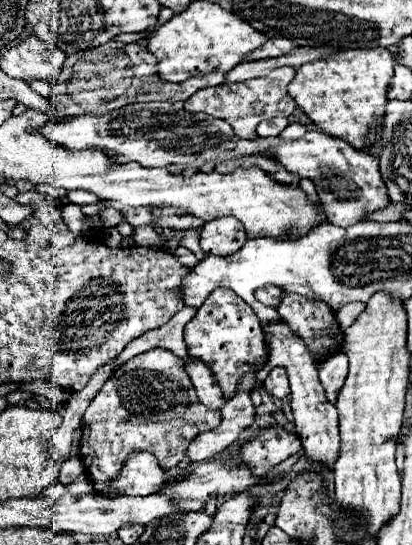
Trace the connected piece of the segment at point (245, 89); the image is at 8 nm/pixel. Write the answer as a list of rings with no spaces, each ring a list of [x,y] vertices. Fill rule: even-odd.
[[[280,67],[258,79],[250,79],[242,83],[224,83],[220,87],[200,89],[198,93],[194,93],[192,99],[184,103],[184,109],[190,113],[208,113],[212,117],[224,119],[234,127],[238,137],[256,139],[258,137],[256,127],[260,121],[272,119],[272,117],[288,117],[296,109],[296,103],[292,101],[286,89],[288,83],[294,79],[294,75],[296,75],[294,67]]]

